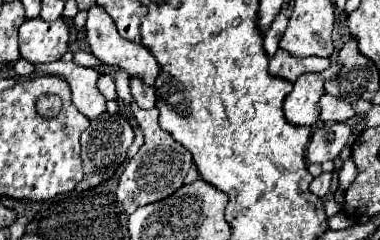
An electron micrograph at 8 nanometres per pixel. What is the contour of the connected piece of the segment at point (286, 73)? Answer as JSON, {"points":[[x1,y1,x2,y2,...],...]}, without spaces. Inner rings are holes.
{"points":[[279,49,275,53,275,57,271,57,271,61,269,61,269,73,273,77,281,77,281,79,287,79,287,81,295,83,297,77,301,77,305,73,321,73,329,65,331,65,331,59,291,57,289,53,283,53,283,49]]}

